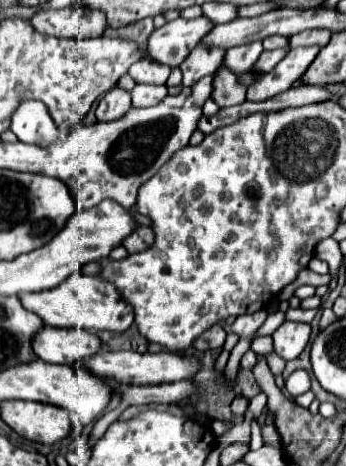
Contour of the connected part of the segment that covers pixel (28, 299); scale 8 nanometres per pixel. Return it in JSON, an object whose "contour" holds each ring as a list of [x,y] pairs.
{"contour":[[[72,273],[66,281],[62,281],[56,289],[46,289],[38,293],[20,293],[20,303],[24,309],[36,313],[44,325],[52,327],[82,327],[82,329],[106,329],[106,331],[126,331],[134,321],[134,311],[126,303],[126,299],[116,293],[118,289],[104,281],[102,277]]]}

